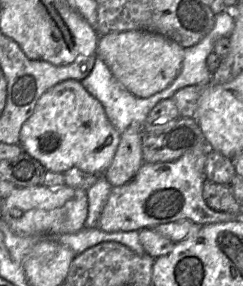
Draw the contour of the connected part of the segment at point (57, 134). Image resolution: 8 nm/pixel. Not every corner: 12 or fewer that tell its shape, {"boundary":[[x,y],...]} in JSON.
{"boundary":[[81,81],[40,97],[19,145],[46,171],[103,175],[121,134]]}

